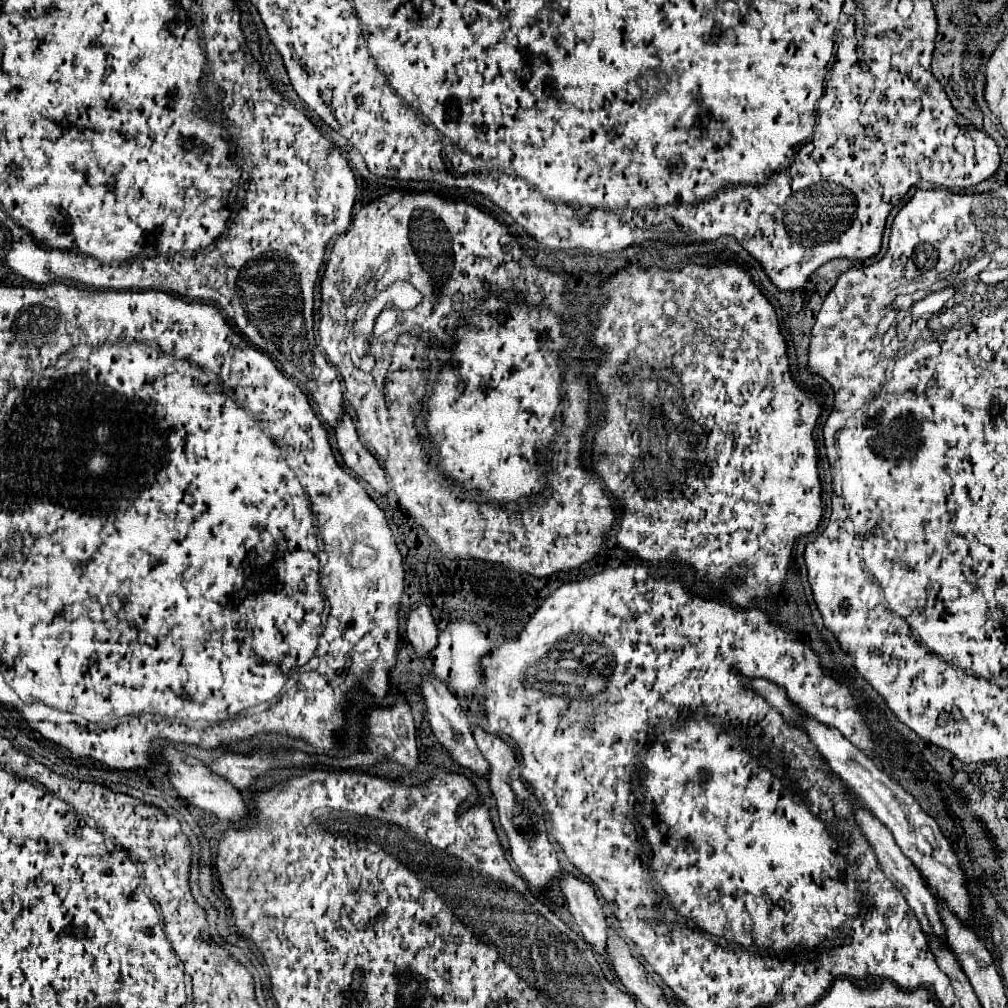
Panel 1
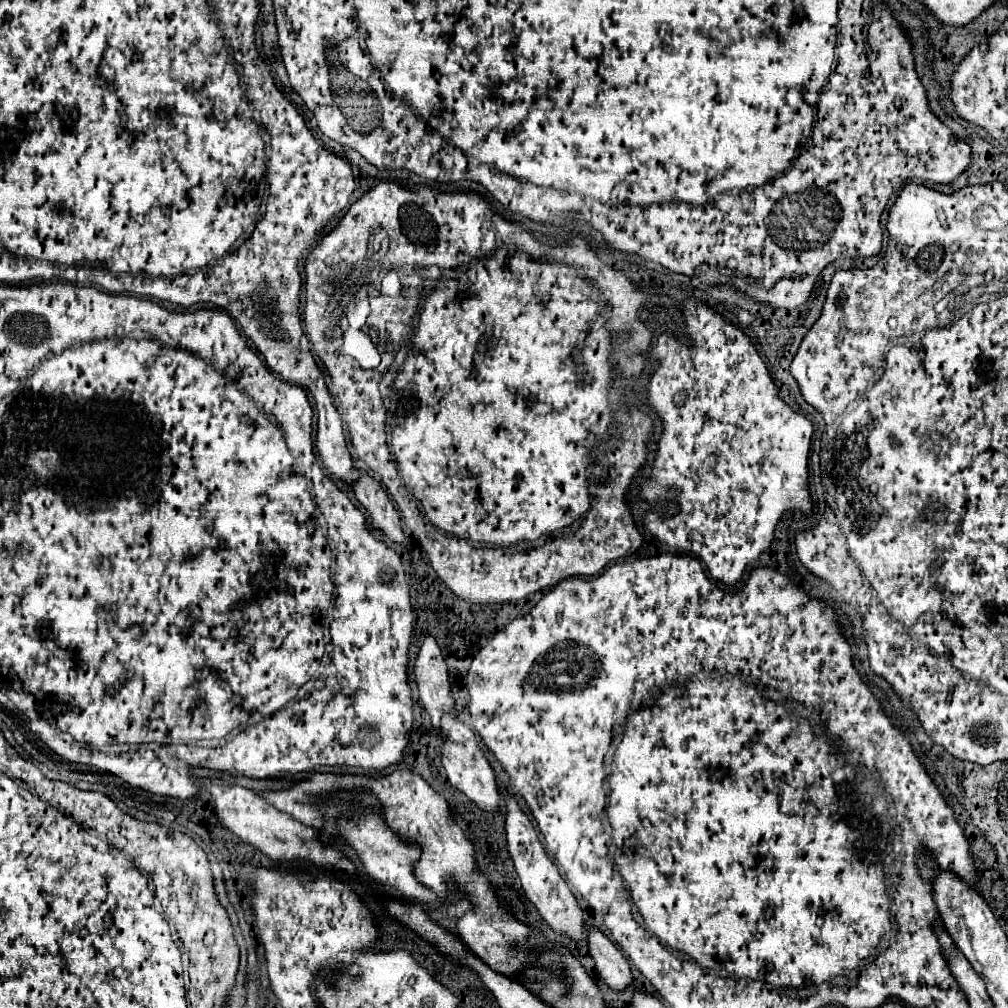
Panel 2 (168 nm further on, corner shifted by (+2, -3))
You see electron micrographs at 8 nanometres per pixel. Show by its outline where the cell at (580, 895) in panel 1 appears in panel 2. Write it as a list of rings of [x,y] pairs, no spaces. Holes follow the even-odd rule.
[[[590,928],[588,930],[588,944],[590,954],[596,960],[598,976],[616,992],[626,990],[632,982],[632,970],[628,966],[628,960],[622,956],[622,952],[612,944],[600,930]]]

